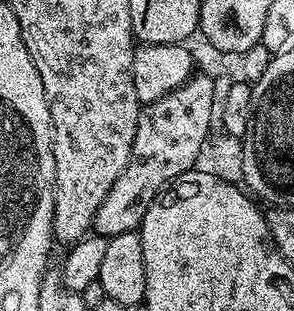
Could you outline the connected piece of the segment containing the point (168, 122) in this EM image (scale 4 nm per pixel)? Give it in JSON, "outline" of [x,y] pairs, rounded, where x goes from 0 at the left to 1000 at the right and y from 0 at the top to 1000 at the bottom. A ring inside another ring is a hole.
{"outline":[[[650,238],[626,273],[585,286],[558,312],[493,334],[473,354],[463,441],[422,556],[395,569],[354,659],[320,701],[316,752],[371,762],[469,743],[490,685],[629,550],[663,547],[687,473],[721,431],[724,267],[714,241]]]}

